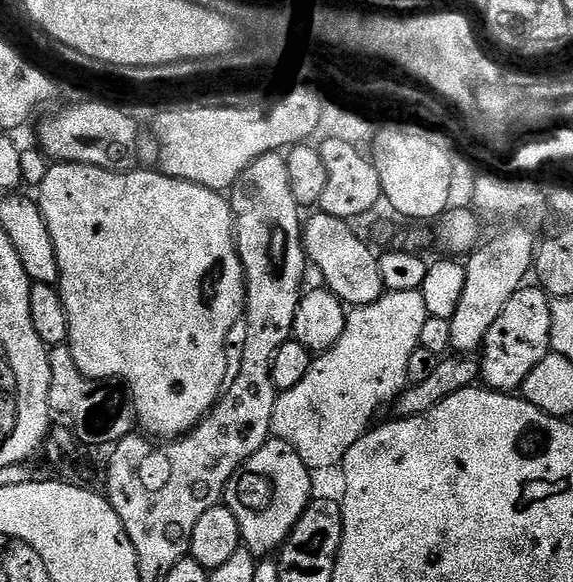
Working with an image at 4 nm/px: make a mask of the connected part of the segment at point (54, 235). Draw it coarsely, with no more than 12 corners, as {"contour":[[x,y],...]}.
{"contour":[[53,163],[67,344],[150,438],[226,388],[233,211],[145,167]]}

